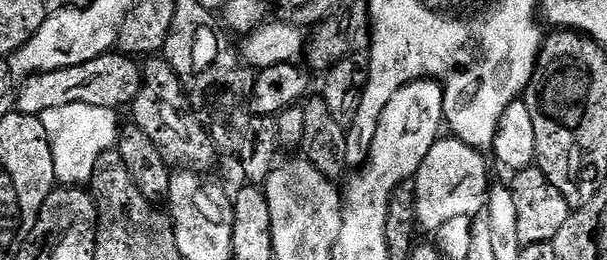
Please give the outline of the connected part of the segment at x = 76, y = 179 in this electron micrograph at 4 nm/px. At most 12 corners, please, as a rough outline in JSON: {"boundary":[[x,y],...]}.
{"boundary":[[59,107],[54,138],[62,186],[89,183],[120,135],[113,107]]}

